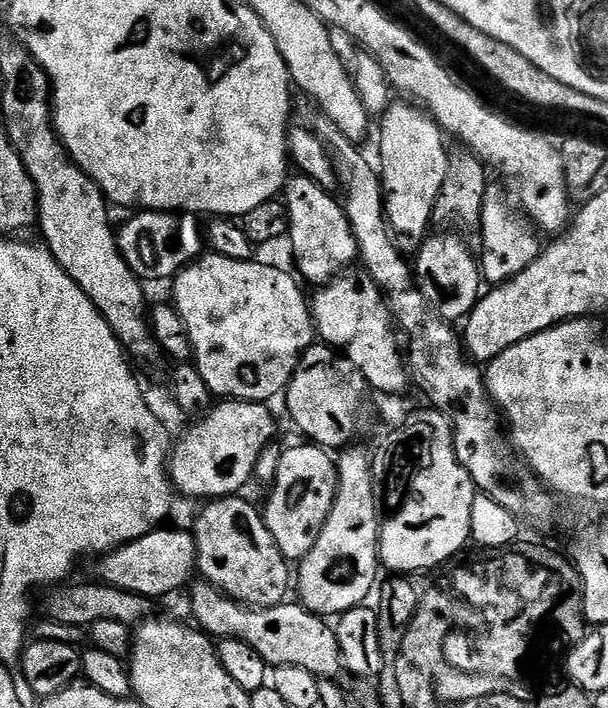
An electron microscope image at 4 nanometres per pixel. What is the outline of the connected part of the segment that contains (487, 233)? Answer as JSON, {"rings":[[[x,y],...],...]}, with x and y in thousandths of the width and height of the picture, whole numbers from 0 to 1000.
{"rings":[[[816,263],[804,264],[801,274],[796,275],[786,329],[788,338],[796,338],[796,352],[786,356],[786,371],[798,403],[832,400],[839,393],[859,387],[859,381],[865,381],[865,376],[872,376],[872,370],[878,370],[890,359],[891,343],[888,345],[890,335],[883,323],[860,298],[844,294],[829,284],[827,274]]]}

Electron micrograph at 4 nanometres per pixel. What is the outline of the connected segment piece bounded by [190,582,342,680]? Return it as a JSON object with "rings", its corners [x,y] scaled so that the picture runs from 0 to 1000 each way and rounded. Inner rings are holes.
{"rings":[[[340,822],[317,823],[314,836],[316,870],[324,876],[317,877],[344,900],[405,907],[418,912],[418,918],[424,918],[447,944],[490,941],[535,960],[553,960],[561,953],[559,914],[551,886],[535,871],[508,864],[498,853],[469,850],[449,859],[410,859]]]}

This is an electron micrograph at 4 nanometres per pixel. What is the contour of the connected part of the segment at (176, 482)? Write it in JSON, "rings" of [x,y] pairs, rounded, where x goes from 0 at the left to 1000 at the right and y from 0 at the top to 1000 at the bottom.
{"rings":[[[363,564],[354,573],[344,575],[334,588],[327,589],[309,605],[303,621],[288,623],[280,638],[276,669],[283,688],[291,696],[303,701],[342,701],[336,703],[367,703],[400,696],[408,677],[413,679],[421,669],[424,641],[439,627],[449,626],[454,617],[454,593],[439,569],[413,565]]]}

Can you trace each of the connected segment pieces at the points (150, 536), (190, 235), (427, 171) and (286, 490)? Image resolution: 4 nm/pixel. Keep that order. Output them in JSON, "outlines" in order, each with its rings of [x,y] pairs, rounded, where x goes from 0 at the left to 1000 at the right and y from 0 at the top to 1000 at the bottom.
{"outlines":[[[[265,743],[253,751],[242,751],[234,760],[215,763],[189,780],[176,781],[163,792],[163,818],[173,825],[202,831],[207,836],[245,845],[276,842],[294,831],[308,832],[326,808],[322,758],[314,750],[301,751],[296,746],[276,744]]],[[[230,297],[204,318],[196,318],[191,328],[191,346],[206,370],[220,381],[232,397],[276,395],[281,397],[299,379],[308,379],[317,367],[331,360],[339,339],[332,332],[332,316],[321,304],[258,299],[255,297]]],[[[671,144],[658,145],[664,147],[640,147],[638,157],[622,169],[622,247],[632,267],[632,302],[638,308],[640,323],[651,332],[651,350],[666,359],[683,359],[706,332],[711,294],[727,268],[727,257],[734,257],[740,215],[730,210],[732,188],[699,154]]],[[[498,624],[488,633],[469,631],[461,640],[457,669],[447,677],[441,713],[433,713],[434,742],[444,749],[457,777],[475,794],[492,794],[516,777],[523,754],[549,715],[553,702],[553,657],[535,634]]]]}

